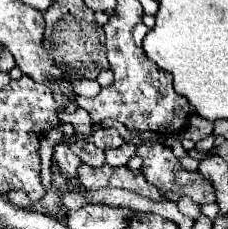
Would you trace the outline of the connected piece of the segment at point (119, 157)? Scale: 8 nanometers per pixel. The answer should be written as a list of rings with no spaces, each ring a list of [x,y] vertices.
[[[123,144],[121,148],[115,148],[115,150],[109,148],[109,150],[105,150],[105,156],[107,156],[107,164],[123,166],[135,156],[135,146],[133,144]]]

